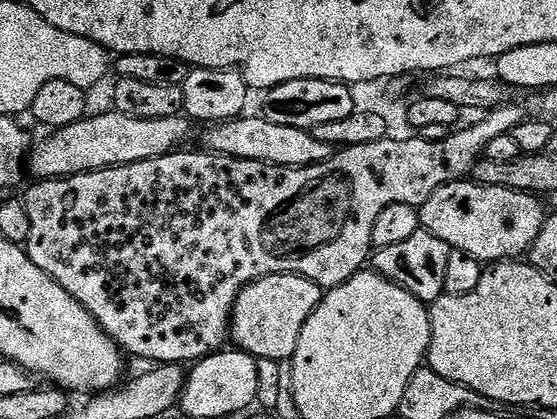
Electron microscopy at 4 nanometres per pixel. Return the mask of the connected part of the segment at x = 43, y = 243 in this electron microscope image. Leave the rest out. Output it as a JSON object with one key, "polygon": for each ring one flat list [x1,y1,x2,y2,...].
{"polygon":[[522,103,502,105,497,109,488,111,476,124,471,124,468,128,460,127,460,132,452,131,445,138,440,140,394,140,388,138,378,140,365,146,353,146,336,151,328,160,320,164,314,164,308,168,282,168,276,164,266,164,256,160,242,160,232,156,218,156,215,152,198,150,199,152,187,152,188,150,176,150,168,156,158,156,145,162,136,164,126,164,116,168,104,168,101,172,83,172,79,176,70,178,60,178,58,180,42,181,41,186,32,194,31,200,26,201,29,210,29,238,25,245,27,257,45,274,49,274,60,284,61,287,113,338,115,343,123,349,128,357,140,356,143,360,153,360,156,365,175,364,186,365,188,362,203,359,204,356,210,356,212,352,218,352,224,347,223,343,228,343,229,329,231,327,231,311,241,294,241,290,246,284,252,284,255,280,260,280,266,276,304,276,319,285,324,290,330,290,341,286,349,278,353,278,358,272,364,271,366,262,373,252,371,235,373,234,373,225,377,223,377,218,381,215,381,210,385,206,394,204,408,204,418,208,441,186,453,184,471,175,471,167,486,153,489,142,493,138,510,136,514,133,522,120,525,119]]}

